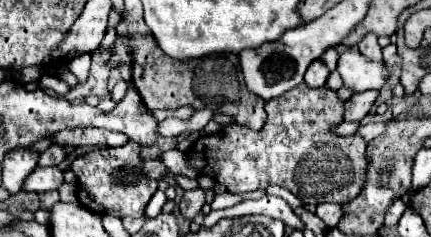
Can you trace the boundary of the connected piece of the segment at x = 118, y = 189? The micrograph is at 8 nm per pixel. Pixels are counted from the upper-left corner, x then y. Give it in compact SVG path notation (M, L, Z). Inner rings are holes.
M127 142L119 148L99 148L77 156L71 164L71 170L77 178L77 198L79 202L97 212L97 214L111 214L117 218L139 218L145 214L145 206L157 190L159 180L149 180L141 174L141 158L139 158L139 144Z

